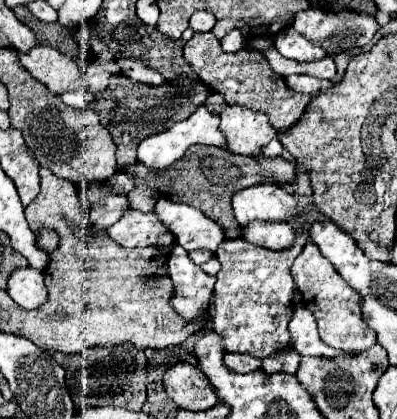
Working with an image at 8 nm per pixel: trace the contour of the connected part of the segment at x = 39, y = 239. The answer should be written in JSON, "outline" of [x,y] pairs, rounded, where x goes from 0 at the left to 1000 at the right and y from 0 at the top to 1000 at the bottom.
{"outline":[[[101,544],[96,549],[96,563],[91,563],[91,587],[101,597],[116,597],[116,601],[131,601],[141,587],[146,587],[146,558],[136,549],[111,549]]]}

